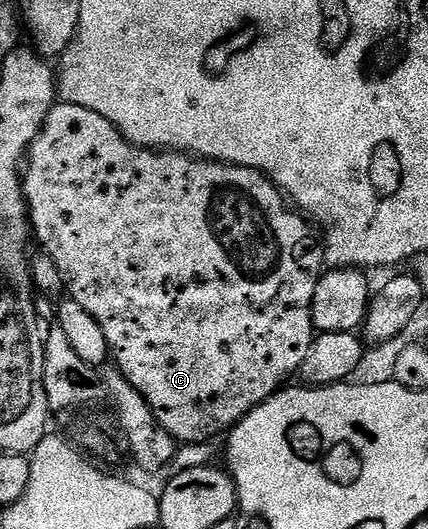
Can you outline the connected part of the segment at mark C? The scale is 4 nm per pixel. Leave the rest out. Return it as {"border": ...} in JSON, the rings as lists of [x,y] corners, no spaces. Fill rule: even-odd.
{"border":[[[61,100],[54,105],[52,112],[49,113],[47,120],[43,124],[43,128],[37,133],[32,144],[29,145],[28,155],[23,163],[23,185],[25,187],[25,203],[29,206],[29,220],[32,233],[35,235],[36,245],[38,242],[41,245],[38,247],[44,253],[49,254],[51,260],[55,260],[55,268],[59,268],[59,272],[63,276],[68,297],[72,301],[78,302],[83,308],[87,308],[87,312],[91,312],[91,316],[95,316],[95,320],[99,320],[99,328],[103,328],[103,336],[107,336],[109,352],[117,369],[121,371],[121,374],[127,381],[139,390],[158,418],[159,424],[178,443],[201,443],[208,441],[210,438],[224,435],[226,432],[232,430],[237,423],[241,422],[243,416],[247,416],[259,404],[263,404],[269,397],[282,389],[290,381],[288,378],[293,373],[296,375],[300,371],[305,357],[314,344],[313,301],[315,300],[315,288],[319,284],[323,267],[326,265],[325,251],[322,239],[319,237],[314,223],[306,215],[298,212],[296,209],[290,208],[280,188],[275,183],[270,182],[266,175],[260,174],[259,171],[252,170],[246,166],[228,166],[225,162],[210,162],[207,158],[198,158],[192,154],[166,152],[164,150],[147,150],[139,146],[134,146],[133,143],[129,142],[117,131],[115,124],[111,124],[111,120],[99,116],[99,112],[91,112],[91,108],[79,108],[75,104]]]}

